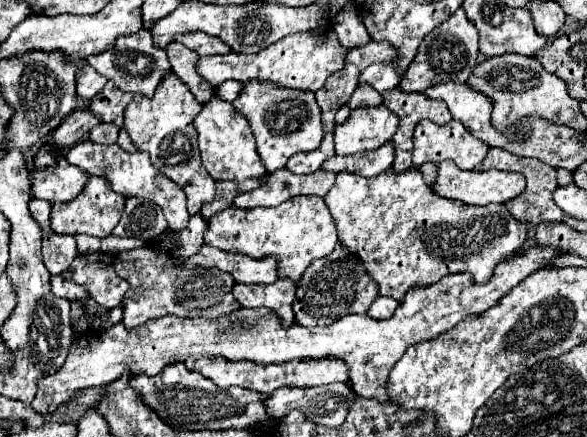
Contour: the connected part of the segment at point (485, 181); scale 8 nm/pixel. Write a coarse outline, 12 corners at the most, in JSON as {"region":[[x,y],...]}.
{"region":[[437,165],[433,193],[463,205],[505,203],[525,177]]}

